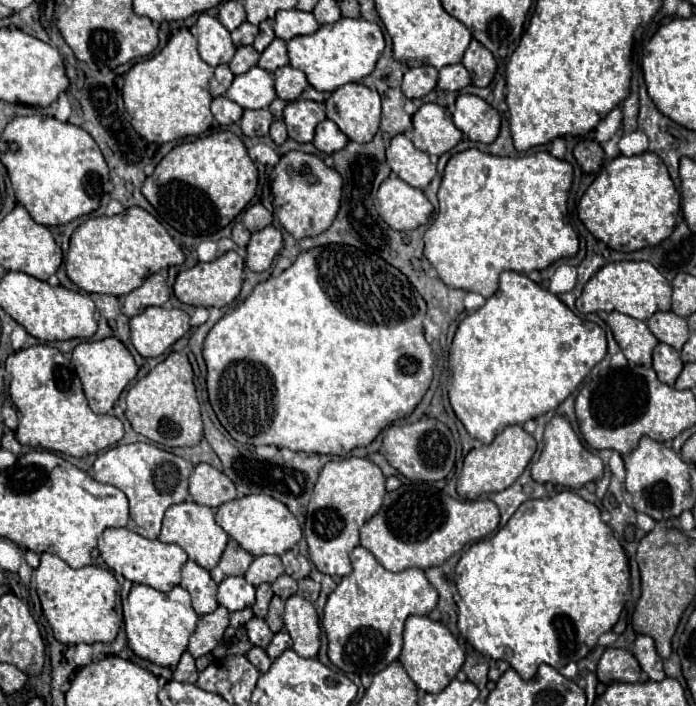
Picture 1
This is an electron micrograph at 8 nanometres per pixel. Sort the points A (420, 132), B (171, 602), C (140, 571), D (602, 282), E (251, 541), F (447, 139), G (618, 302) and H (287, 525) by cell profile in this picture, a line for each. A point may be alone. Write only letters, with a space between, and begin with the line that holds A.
A F
B
C
D G
E H

